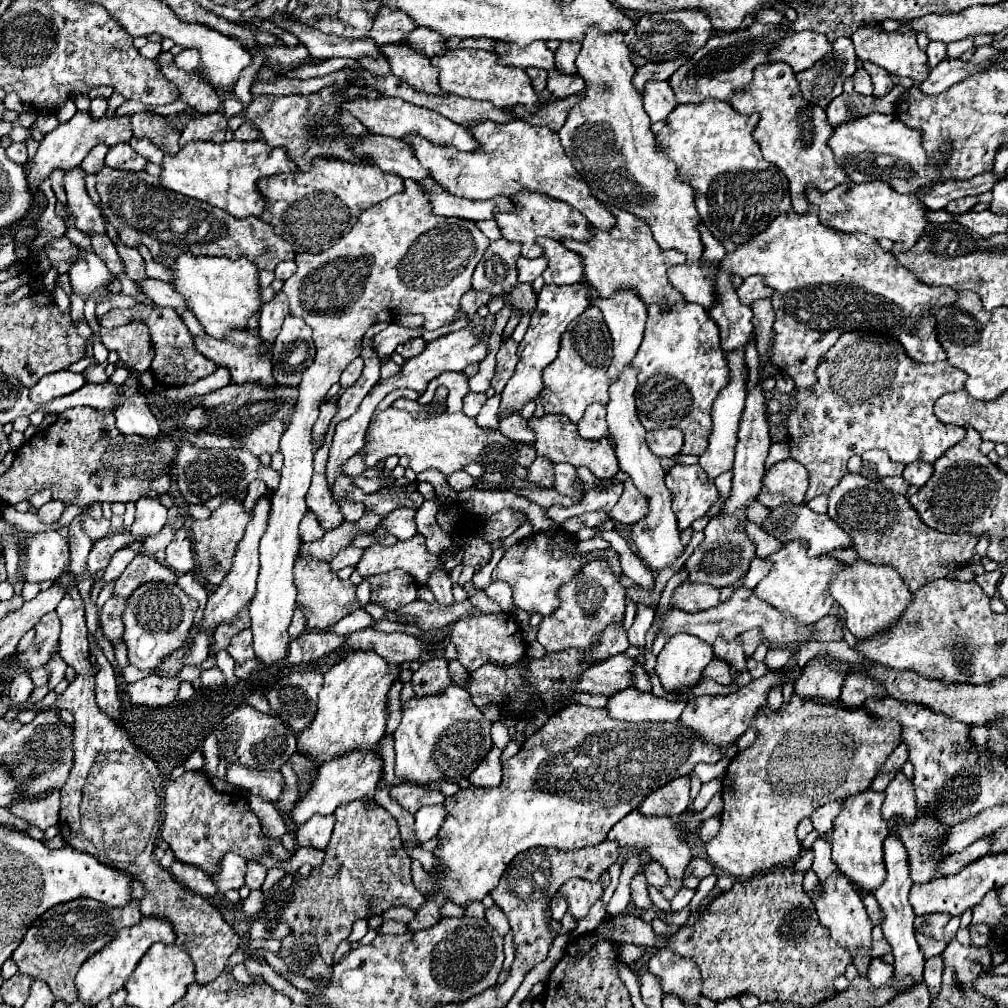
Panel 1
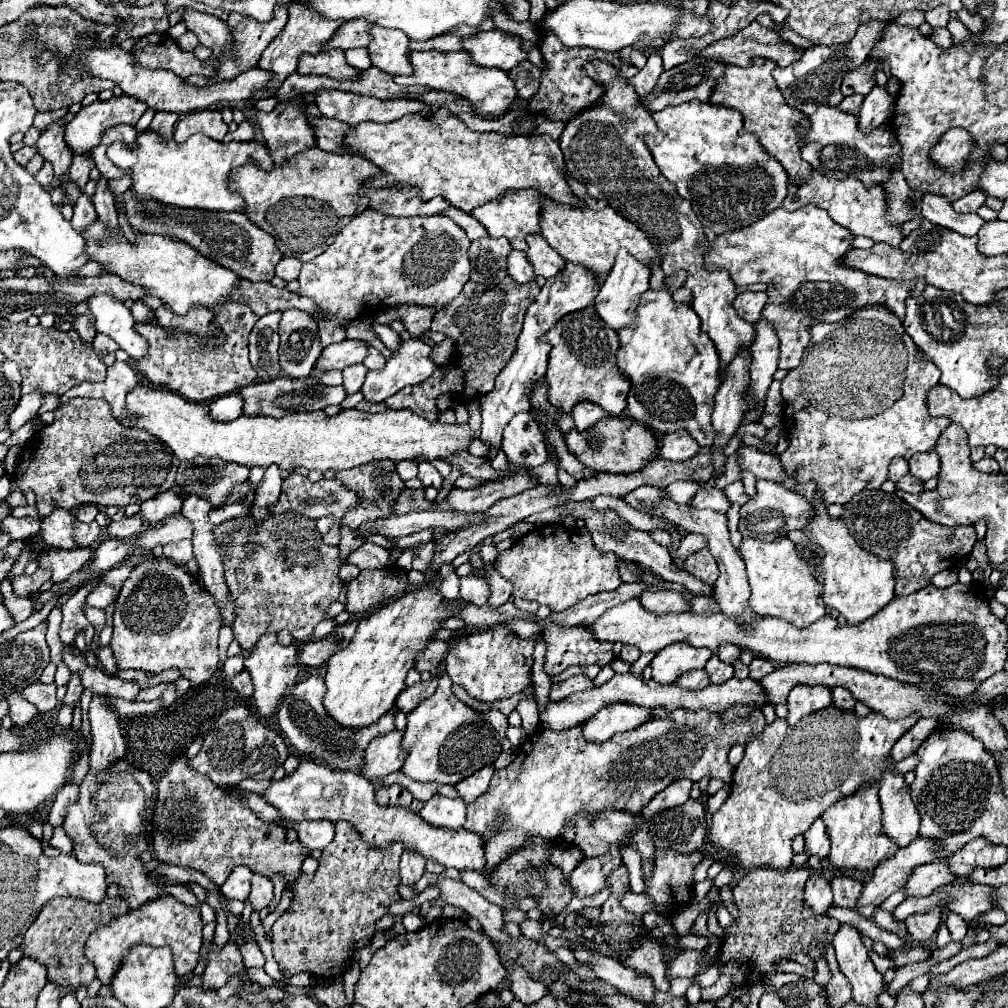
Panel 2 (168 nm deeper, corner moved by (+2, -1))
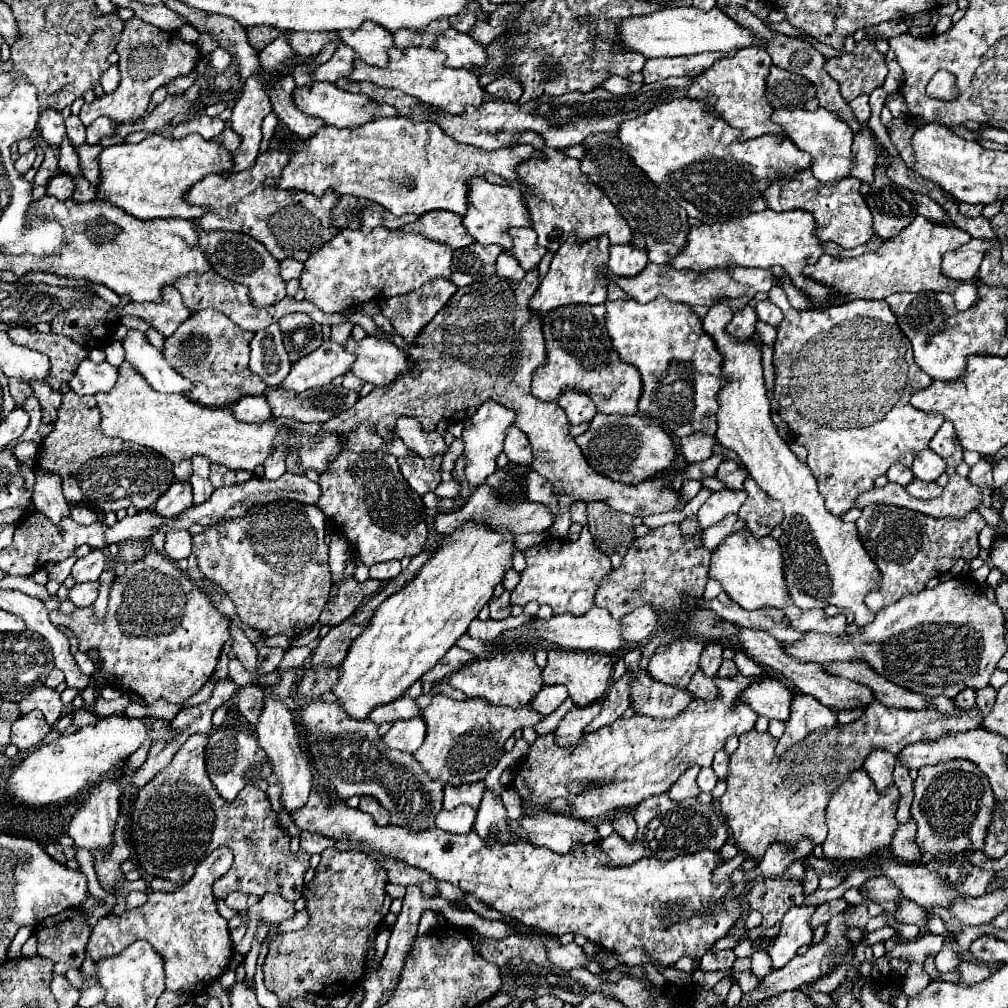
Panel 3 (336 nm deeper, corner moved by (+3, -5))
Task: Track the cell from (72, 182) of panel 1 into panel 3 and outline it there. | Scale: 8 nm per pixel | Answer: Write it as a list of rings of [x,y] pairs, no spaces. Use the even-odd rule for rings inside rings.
[[[52,108],[48,112],[42,112],[40,114],[40,134],[48,142],[50,148],[60,148],[60,144],[66,136],[66,126],[64,126],[62,114],[52,112]]]

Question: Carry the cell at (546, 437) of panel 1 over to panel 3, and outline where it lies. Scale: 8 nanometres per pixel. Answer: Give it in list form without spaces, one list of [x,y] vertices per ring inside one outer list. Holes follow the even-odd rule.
[[[598,412],[590,420],[588,430],[574,440],[576,444],[580,444],[584,458],[598,474],[626,484],[638,484],[642,480],[658,476],[660,472],[670,470],[676,460],[676,448],[670,436],[658,424],[654,424],[654,420],[648,420],[646,416],[638,414],[606,416]]]

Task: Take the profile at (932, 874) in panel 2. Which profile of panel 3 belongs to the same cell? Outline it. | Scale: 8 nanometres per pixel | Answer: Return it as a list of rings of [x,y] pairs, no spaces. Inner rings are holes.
[[[878,876],[878,878],[870,878],[862,884],[862,890],[868,892],[868,898],[876,904],[880,904],[888,916],[896,914],[898,908],[898,900],[902,898],[902,892],[896,884],[892,884],[892,880],[888,880],[886,876]]]

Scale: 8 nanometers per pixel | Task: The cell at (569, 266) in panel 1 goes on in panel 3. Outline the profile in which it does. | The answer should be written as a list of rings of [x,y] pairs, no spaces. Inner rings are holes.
[[[512,228],[512,240],[514,240],[514,246],[512,250],[506,250],[506,252],[516,256],[520,266],[526,272],[538,268],[540,260],[548,250],[536,242],[536,232],[532,228]]]

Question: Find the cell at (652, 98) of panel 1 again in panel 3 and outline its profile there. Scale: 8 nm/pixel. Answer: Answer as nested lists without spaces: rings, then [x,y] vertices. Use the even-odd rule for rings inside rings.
[[[610,76],[604,84],[602,84],[602,88],[606,88],[608,92],[612,92],[614,96],[622,96],[622,94],[626,94],[626,88],[630,86],[630,82],[626,80],[626,78],[622,78],[622,76]]]

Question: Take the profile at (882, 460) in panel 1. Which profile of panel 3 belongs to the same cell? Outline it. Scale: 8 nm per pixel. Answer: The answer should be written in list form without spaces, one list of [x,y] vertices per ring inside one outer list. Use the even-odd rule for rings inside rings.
[[[894,464],[894,466],[886,472],[886,476],[888,476],[888,480],[890,480],[890,482],[902,484],[902,486],[906,486],[906,484],[914,478],[912,470],[910,470],[910,468],[906,468],[906,466],[902,466],[902,464]]]

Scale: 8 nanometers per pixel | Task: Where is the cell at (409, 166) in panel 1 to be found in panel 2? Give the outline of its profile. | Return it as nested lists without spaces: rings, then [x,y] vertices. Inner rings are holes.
[[[309,116],[309,124],[315,126],[315,136],[317,136],[317,148],[325,152],[335,152],[343,154],[343,138],[351,130],[349,124],[341,124],[339,120],[329,120],[323,116]]]

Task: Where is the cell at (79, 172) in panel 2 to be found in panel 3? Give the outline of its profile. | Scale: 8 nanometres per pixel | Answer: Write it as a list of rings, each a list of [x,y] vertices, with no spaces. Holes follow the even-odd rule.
[[[56,174],[56,176],[48,182],[48,186],[46,186],[48,196],[56,196],[58,200],[68,200],[68,198],[72,196],[74,188],[76,188],[74,178],[68,176],[68,174]]]

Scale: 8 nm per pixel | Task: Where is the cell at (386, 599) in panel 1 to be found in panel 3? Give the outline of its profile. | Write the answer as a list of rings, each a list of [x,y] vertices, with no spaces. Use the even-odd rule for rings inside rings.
[[[346,578],[338,584],[338,596],[330,604],[330,610],[324,608],[320,622],[336,626],[342,620],[346,620],[350,614],[356,612],[356,608],[367,602],[372,594],[382,588],[384,582],[368,579],[365,582],[358,582],[354,578]]]

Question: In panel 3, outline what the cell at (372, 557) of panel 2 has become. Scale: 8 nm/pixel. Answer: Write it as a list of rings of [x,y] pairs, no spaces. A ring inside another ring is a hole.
[[[398,560],[370,566],[370,578],[374,578],[374,580],[390,580],[390,578],[396,578],[398,574],[400,574],[400,562]]]

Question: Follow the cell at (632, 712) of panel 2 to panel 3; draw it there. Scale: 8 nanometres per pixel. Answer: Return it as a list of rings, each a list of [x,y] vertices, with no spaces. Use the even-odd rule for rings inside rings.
[[[594,700],[592,704],[582,706],[582,708],[574,706],[558,724],[556,742],[564,748],[578,746],[584,736],[584,728],[600,714],[600,710],[602,710],[602,700]]]

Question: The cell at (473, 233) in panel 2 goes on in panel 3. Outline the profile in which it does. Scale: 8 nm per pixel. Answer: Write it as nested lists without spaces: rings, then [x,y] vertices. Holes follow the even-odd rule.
[[[432,210],[428,214],[422,214],[416,222],[404,226],[408,232],[422,232],[426,236],[432,236],[434,240],[444,240],[452,248],[464,248],[472,242],[476,242],[468,230],[464,230],[462,216],[456,216],[446,210]]]

